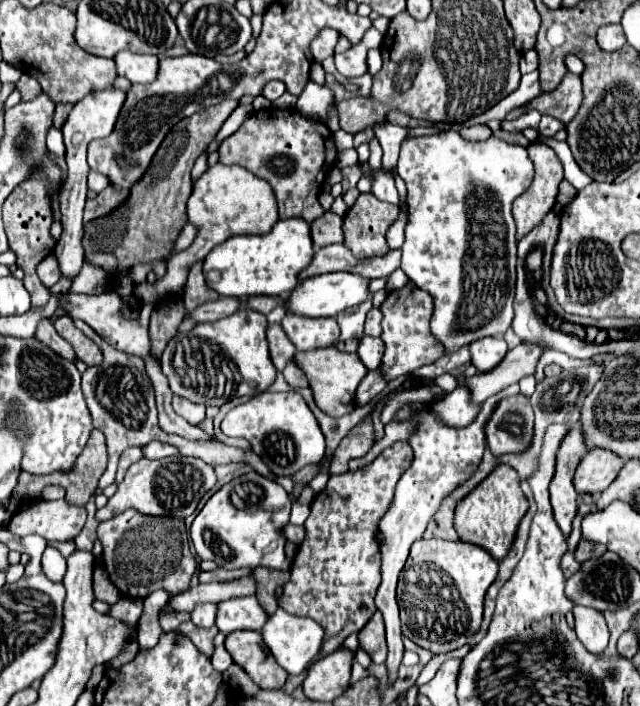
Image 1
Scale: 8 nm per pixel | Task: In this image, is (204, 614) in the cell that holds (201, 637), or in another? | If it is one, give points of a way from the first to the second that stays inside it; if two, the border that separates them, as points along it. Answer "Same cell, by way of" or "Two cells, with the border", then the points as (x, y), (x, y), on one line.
Two cells, with the border (189, 621), (192, 621), (193, 625), (199, 626), (200, 628), (208, 629), (215, 625)

